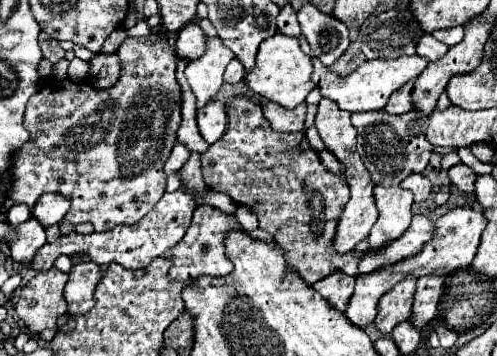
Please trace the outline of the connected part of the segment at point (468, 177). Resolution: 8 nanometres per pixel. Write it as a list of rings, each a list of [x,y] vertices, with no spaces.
[[[459,162],[457,166],[449,168],[447,170],[449,178],[451,178],[451,183],[455,184],[461,192],[473,192],[473,182],[475,182],[475,172],[465,166],[463,162]]]

